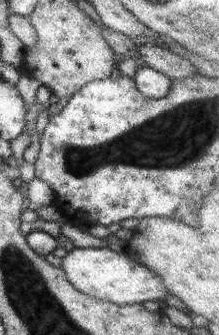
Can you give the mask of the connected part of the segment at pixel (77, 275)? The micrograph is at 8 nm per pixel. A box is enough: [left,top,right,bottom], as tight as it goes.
[59,248,166,306]

